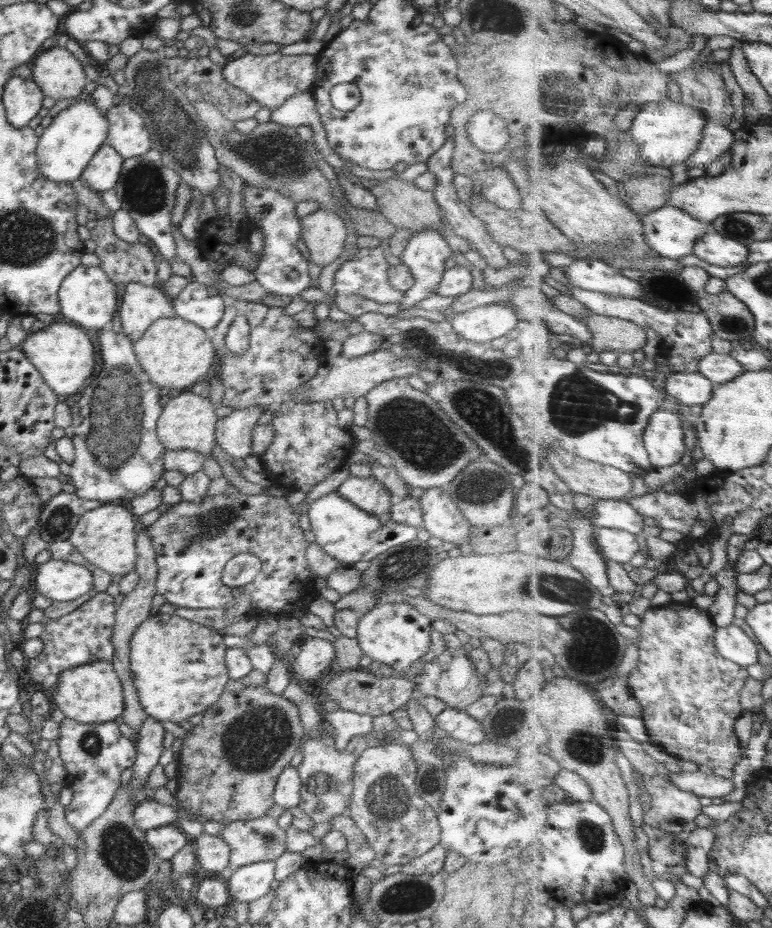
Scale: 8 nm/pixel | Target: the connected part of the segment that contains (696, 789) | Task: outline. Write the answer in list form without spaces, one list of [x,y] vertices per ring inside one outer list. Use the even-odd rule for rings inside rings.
[[[684,770],[678,774],[672,773],[671,781],[682,790],[710,798],[728,796],[736,790],[737,786],[733,778],[700,771],[690,772],[690,770]]]

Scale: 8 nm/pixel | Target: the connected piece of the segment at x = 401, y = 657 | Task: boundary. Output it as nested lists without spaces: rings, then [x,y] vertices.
[[[405,601],[384,602],[374,605],[366,615],[359,616],[357,640],[364,656],[390,666],[397,672],[396,677],[406,678],[405,672],[430,650],[433,631],[430,618],[420,615],[411,604]]]

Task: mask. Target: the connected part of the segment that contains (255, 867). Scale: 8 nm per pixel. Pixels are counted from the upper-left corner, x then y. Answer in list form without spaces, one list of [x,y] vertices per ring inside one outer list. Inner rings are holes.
[[[268,860],[235,869],[226,883],[232,901],[250,903],[269,894],[274,879],[275,861]]]

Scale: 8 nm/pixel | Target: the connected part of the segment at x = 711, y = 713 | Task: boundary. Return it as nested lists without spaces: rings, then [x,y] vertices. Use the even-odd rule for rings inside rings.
[[[677,602],[651,607],[637,630],[640,633],[641,657],[636,670],[631,671],[627,677],[627,688],[643,707],[643,718],[650,734],[660,740],[668,752],[674,750],[674,754],[682,756],[684,761],[708,765],[712,769],[721,767],[735,771],[745,757],[736,723],[748,713],[741,701],[747,681],[752,676],[748,667],[737,664],[720,653],[716,641],[719,628],[712,622],[709,610]]]

